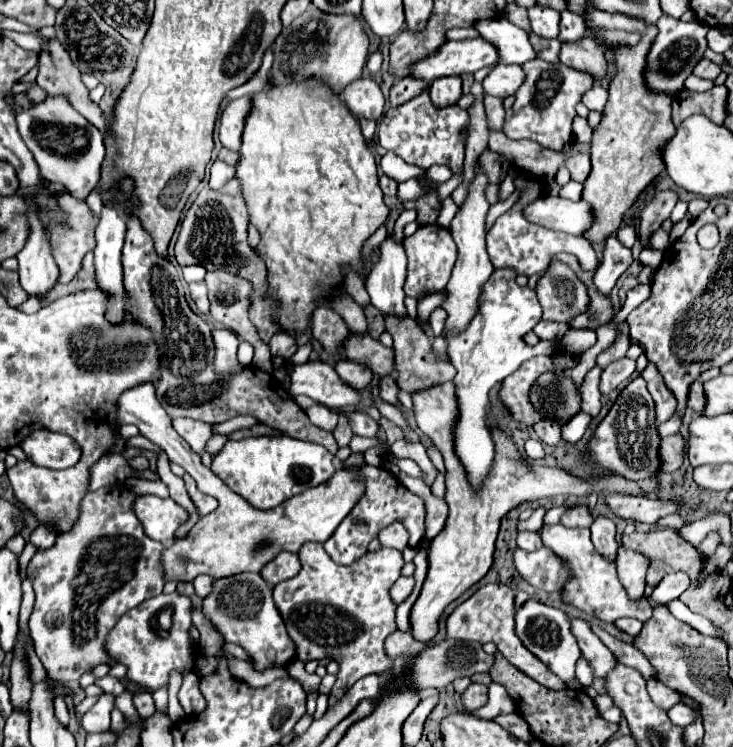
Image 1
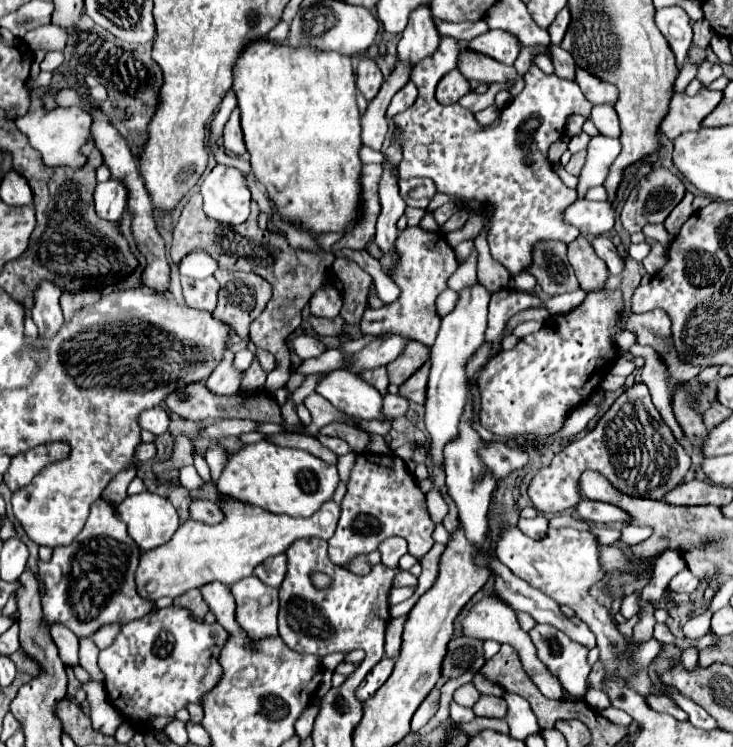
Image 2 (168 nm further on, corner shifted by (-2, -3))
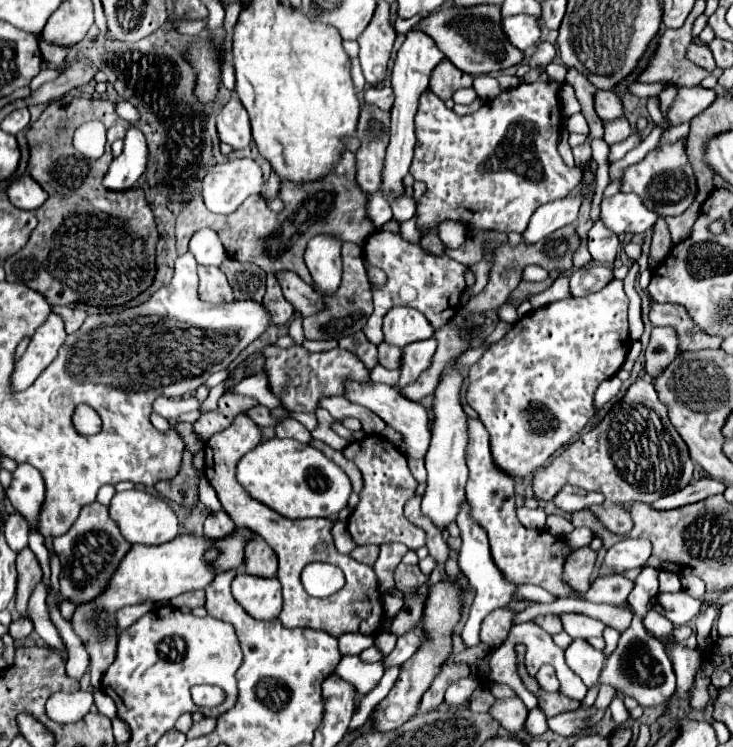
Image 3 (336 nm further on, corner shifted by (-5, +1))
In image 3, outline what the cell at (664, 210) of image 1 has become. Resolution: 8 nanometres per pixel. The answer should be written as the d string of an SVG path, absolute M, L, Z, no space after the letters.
M682 139L682 143L664 143L662 147L652 149L640 163L626 167L620 177L620 191L638 193L644 199L646 207L658 211L662 217L684 213L698 193L696 175L686 155L686 139Z

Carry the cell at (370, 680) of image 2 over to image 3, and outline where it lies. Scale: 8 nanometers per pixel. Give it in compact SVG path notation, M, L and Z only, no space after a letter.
M406 631L406 635L398 637L398 643L394 647L394 651L390 655L384 657L384 663L386 667L392 667L392 665L402 665L404 661L408 661L420 647L422 639L414 633L414 631Z

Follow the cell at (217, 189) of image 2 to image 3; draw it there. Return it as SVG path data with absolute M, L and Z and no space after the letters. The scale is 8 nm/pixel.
M254 159L224 161L208 171L204 179L204 201L214 213L228 215L236 211L250 195L258 195L264 185L264 173Z

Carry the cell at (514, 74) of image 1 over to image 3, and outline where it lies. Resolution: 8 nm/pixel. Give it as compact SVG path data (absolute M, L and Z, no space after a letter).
M446 3L438 11L426 15L420 19L414 29L430 35L438 49L450 59L458 69L470 75L484 75L484 73L494 73L502 69L494 67L512 67L518 65L524 57L522 51L518 51L508 39L506 33L502 31L502 13L500 5L478 5L478 7L454 7L454 3Z

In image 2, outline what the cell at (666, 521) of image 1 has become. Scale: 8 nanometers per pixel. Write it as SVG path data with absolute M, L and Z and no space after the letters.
M625 526L621 530L621 539L629 544L635 545L651 536L653 530L649 527Z

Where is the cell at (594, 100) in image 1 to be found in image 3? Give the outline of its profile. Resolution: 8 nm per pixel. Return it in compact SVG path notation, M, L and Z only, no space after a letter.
M618 119L618 121L606 121L604 123L606 127L606 133L604 133L604 141L608 145L614 145L614 143L620 143L624 139L628 139L632 135L632 127L628 125L626 119Z

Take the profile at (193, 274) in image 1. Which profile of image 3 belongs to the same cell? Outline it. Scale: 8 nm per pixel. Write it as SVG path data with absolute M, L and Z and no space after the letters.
M210 227L200 229L192 237L190 253L194 253L194 257L200 265L216 265L216 267L228 257L222 247L222 241L218 239L218 233Z

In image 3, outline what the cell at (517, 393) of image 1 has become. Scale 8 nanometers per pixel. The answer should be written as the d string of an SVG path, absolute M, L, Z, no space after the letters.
M610 281L602 291L580 299L570 297L554 301L518 319L512 329L498 343L488 347L480 361L468 371L466 401L490 433L494 465L516 479L522 479L544 465L548 457L578 435L596 413L596 387L618 373L628 351L628 297L622 289L622 281Z

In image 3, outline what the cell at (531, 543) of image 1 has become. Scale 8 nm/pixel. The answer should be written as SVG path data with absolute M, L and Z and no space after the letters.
M518 507L518 519L522 521L524 527L528 529L542 529L546 523L546 513L542 509L528 509L528 507Z

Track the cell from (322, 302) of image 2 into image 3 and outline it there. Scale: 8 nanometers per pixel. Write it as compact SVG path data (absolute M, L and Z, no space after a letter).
M316 235L306 247L306 267L316 281L316 289L320 295L332 295L338 289L342 275L340 249L342 241L330 235Z

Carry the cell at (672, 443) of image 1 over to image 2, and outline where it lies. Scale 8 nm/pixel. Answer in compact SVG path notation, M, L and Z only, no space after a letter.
M633 345L631 349L627 349L627 353L645 359L645 367L641 371L643 383L649 387L651 397L653 397L653 403L655 403L657 411L661 413L663 421L669 425L671 433L681 443L685 435L683 435L683 429L679 427L679 423L677 423L677 419L675 419L675 415L671 411L671 395L669 395L669 389L667 389L665 365L661 363L661 357L651 347L641 347L641 345Z

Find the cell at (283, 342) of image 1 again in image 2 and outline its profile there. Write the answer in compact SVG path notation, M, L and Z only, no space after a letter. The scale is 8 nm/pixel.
M305 333L289 339L287 347L289 347L289 351L297 353L301 359L311 359L311 357L317 357L325 351L325 345L321 345L315 337L305 335Z

